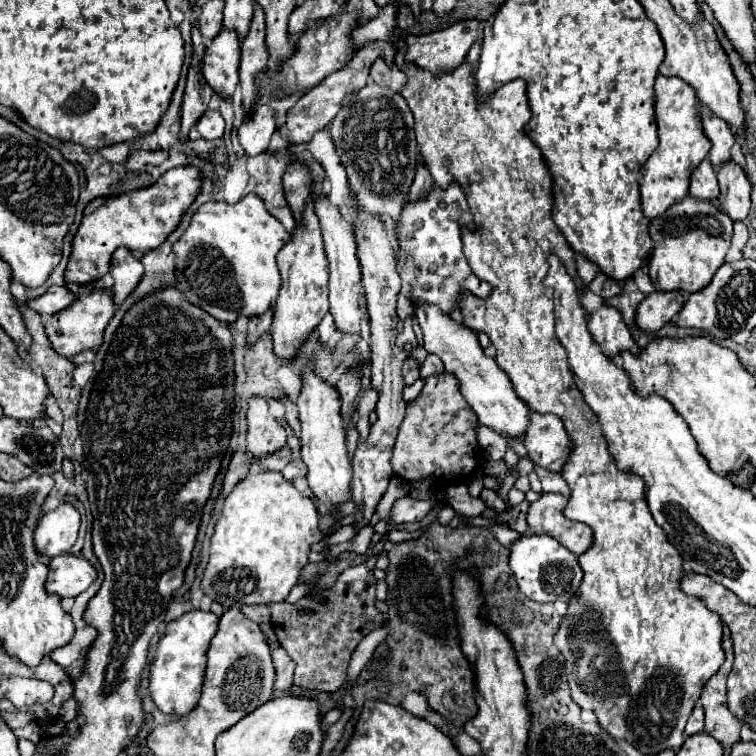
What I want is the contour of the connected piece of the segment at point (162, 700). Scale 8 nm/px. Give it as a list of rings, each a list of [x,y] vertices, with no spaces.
[[[190,610],[180,618],[168,622],[166,634],[158,642],[154,662],[150,666],[148,694],[158,710],[164,714],[184,716],[194,710],[200,700],[204,670],[206,670],[206,650],[218,628],[218,616],[212,612]]]

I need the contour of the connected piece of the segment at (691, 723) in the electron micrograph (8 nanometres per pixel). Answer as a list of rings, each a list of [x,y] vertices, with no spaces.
[[[698,704],[698,706],[692,710],[690,718],[688,718],[686,734],[692,736],[692,734],[698,734],[698,732],[702,732],[702,730],[704,730],[704,708]]]

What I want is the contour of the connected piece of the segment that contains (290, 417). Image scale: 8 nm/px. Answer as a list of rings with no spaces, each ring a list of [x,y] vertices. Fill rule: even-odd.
[[[280,398],[280,402],[286,406],[286,414],[284,414],[284,418],[288,420],[290,428],[298,432],[298,410],[296,410],[296,404],[294,404],[290,398]]]

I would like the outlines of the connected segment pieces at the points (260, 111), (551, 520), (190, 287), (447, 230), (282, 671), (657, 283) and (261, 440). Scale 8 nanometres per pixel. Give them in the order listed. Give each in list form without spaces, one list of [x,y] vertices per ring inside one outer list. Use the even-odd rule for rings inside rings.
[[[258,104],[256,110],[238,128],[238,140],[246,156],[258,156],[266,152],[274,130],[276,130],[274,110],[266,104]]]
[[[542,494],[528,510],[528,528],[534,534],[548,534],[562,546],[570,548],[576,556],[584,554],[592,542],[594,532],[580,522],[572,522],[564,516],[568,498],[562,494]]]
[[[246,194],[236,204],[206,202],[194,212],[190,226],[172,246],[176,254],[176,286],[190,304],[228,324],[238,314],[262,314],[278,296],[280,272],[276,268],[276,254],[288,240],[290,232],[268,212],[256,194]]]
[[[450,184],[448,190],[432,188],[430,196],[422,202],[406,202],[400,216],[400,250],[398,254],[404,258],[404,266],[398,270],[402,282],[410,284],[410,298],[422,300],[430,304],[438,304],[446,314],[452,310],[454,302],[460,300],[460,292],[470,290],[476,296],[486,298],[490,294],[490,284],[482,282],[470,268],[464,252],[462,252],[462,236],[460,230],[464,226],[472,226],[472,216],[468,212],[466,196],[458,184]]]
[[[284,648],[272,650],[272,660],[276,668],[276,682],[274,682],[274,692],[286,692],[292,688],[292,674],[294,674],[294,662],[286,654]]]
[[[702,160],[690,176],[690,196],[650,222],[654,248],[648,260],[648,274],[654,288],[698,292],[710,284],[716,270],[724,264],[732,238],[732,220],[718,208],[714,198],[718,198],[716,170],[708,160]]]
[[[252,396],[248,400],[246,422],[248,422],[246,442],[248,442],[248,450],[254,456],[266,456],[266,454],[270,454],[286,444],[286,432],[270,416],[266,398]]]

